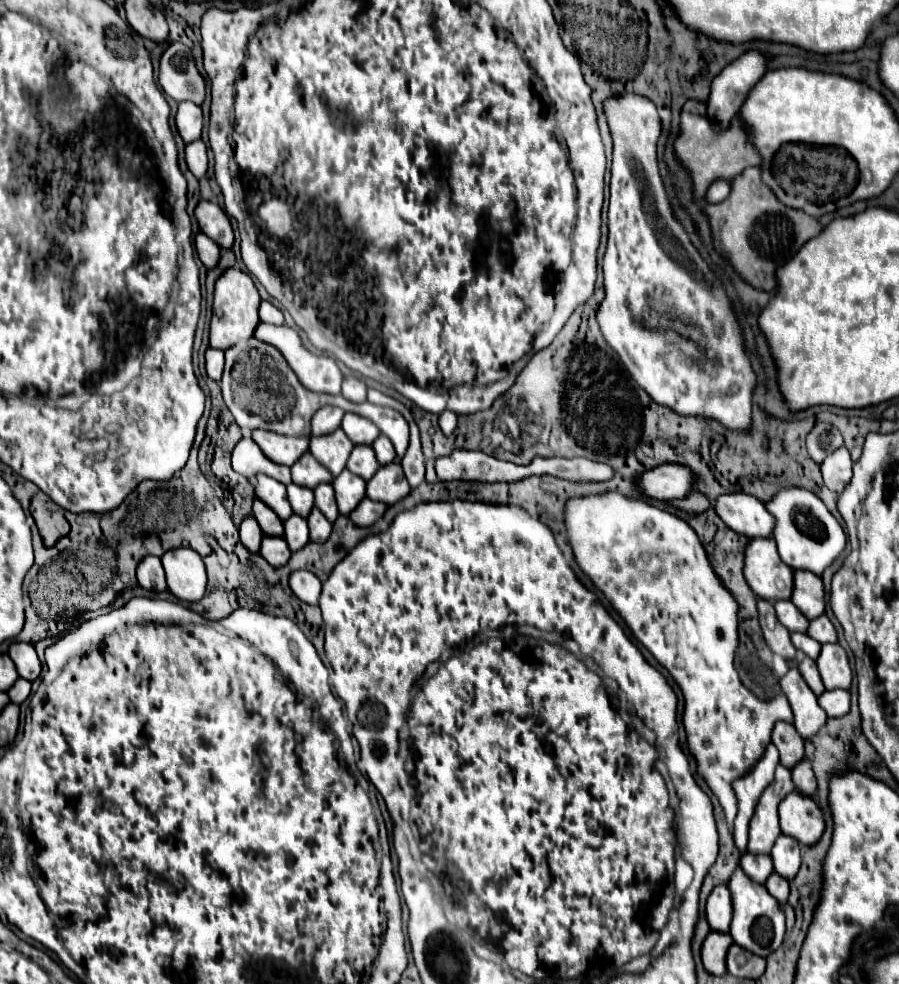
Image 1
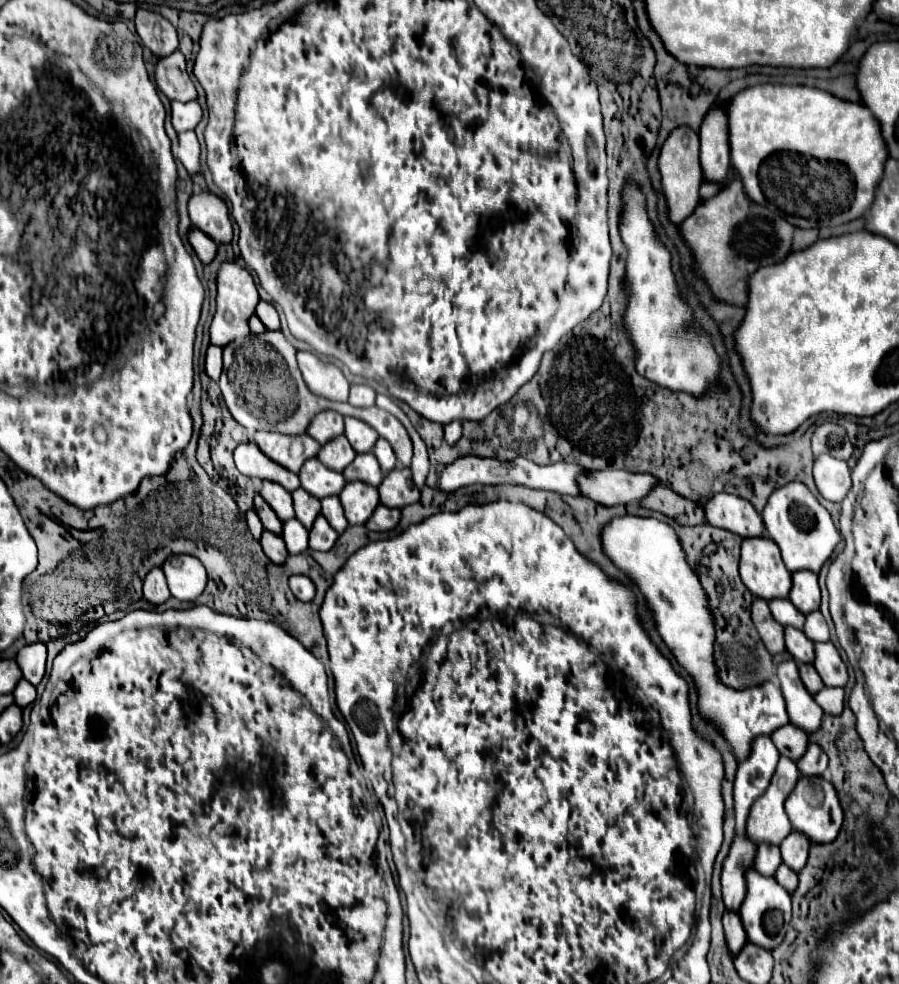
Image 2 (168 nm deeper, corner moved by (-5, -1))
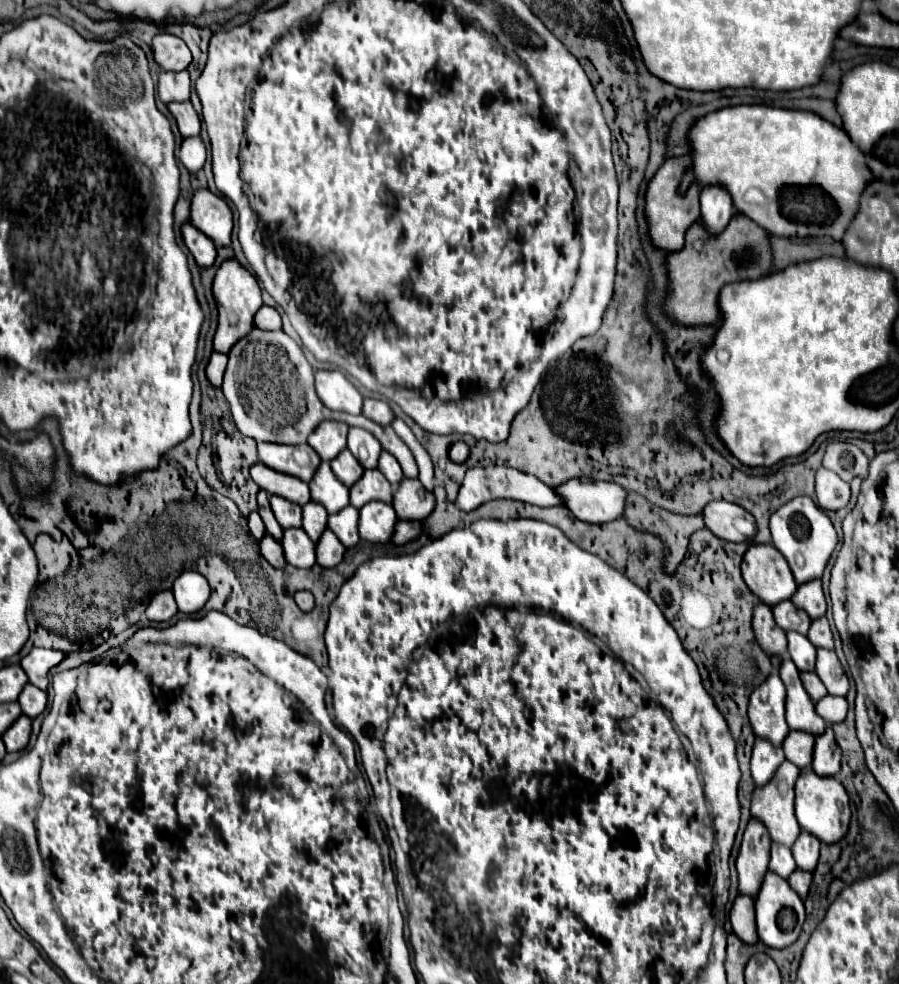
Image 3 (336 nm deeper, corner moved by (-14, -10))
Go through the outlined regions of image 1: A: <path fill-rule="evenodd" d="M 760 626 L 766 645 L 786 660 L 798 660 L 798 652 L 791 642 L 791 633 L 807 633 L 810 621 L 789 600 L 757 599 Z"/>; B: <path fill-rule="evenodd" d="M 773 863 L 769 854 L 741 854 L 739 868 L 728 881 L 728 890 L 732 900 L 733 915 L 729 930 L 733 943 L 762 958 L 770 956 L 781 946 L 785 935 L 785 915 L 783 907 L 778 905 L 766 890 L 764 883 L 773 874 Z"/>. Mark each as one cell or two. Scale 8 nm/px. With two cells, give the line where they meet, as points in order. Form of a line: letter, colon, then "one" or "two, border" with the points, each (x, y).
A: two, border (773, 601), (773, 608), (777, 619), (790, 633)
B: two, border (739, 866), (750, 879), (763, 885)

